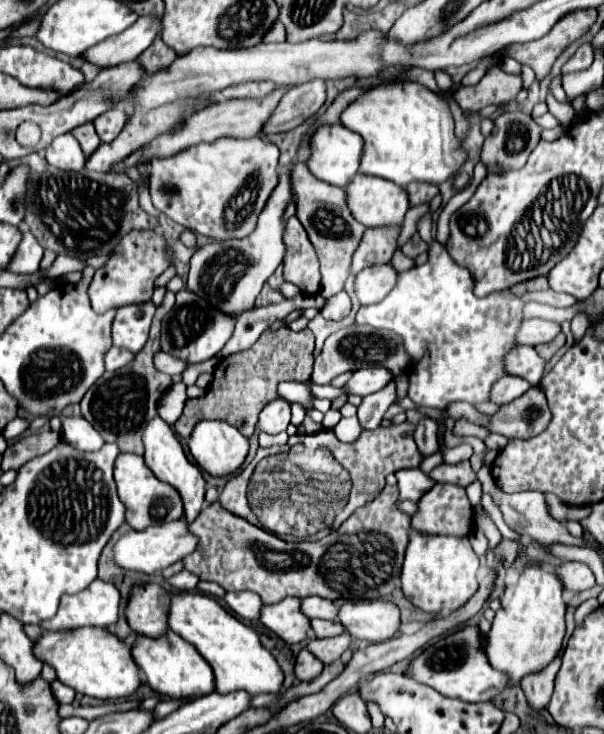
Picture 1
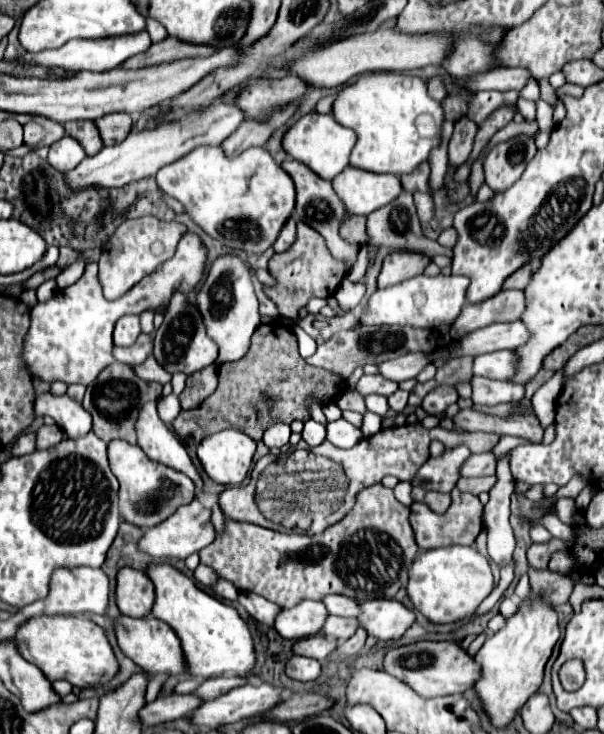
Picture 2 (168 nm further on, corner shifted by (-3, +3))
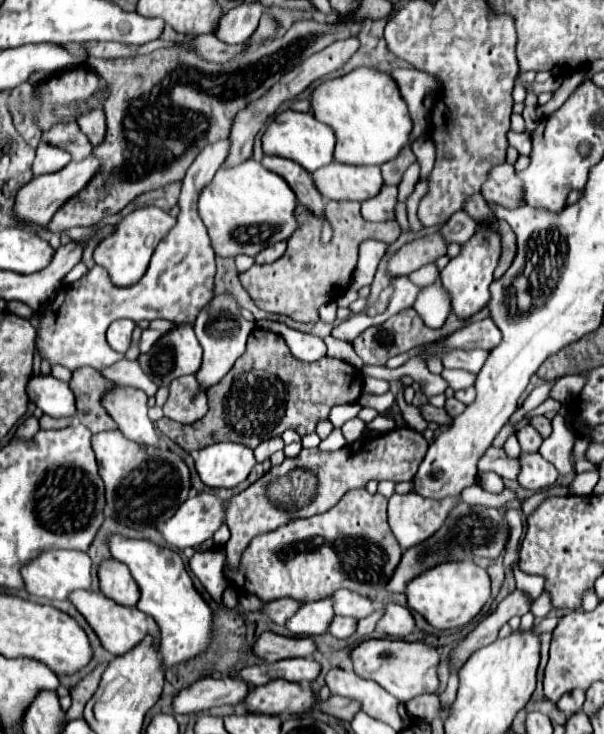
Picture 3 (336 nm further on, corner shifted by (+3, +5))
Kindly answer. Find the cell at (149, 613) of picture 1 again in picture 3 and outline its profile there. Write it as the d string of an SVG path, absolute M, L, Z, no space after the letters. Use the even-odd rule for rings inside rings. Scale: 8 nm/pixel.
M106 559L100 563L98 583L100 583L100 591L112 601L124 607L134 607L138 603L140 589L132 579L128 567L118 563L116 559Z

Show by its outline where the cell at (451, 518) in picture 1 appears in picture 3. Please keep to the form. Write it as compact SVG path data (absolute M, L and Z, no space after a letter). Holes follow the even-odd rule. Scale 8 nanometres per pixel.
M394 493L388 501L388 523L398 539L402 549L414 547L420 541L428 539L430 533L436 533L440 525L444 523L446 513L450 513L452 505L456 505L458 499L442 499L432 501L424 499L418 493Z

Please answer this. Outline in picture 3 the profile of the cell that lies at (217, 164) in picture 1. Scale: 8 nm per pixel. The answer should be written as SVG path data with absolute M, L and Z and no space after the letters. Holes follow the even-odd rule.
M254 159L232 169L220 169L198 201L200 219L208 229L214 253L220 257L234 257L238 253L254 257L274 243L288 241L298 229L294 209L296 195L288 183Z

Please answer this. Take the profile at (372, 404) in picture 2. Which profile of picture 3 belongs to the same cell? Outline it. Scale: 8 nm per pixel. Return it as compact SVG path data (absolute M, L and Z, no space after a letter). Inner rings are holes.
M388 391L384 395L362 395L358 403L364 405L364 407L372 407L378 413L384 413L386 409L390 409L394 405L394 393Z

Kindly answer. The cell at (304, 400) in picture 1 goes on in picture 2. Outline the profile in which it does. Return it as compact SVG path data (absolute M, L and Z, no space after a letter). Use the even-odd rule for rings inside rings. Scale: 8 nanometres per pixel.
M308 397L308 399L306 399L306 405L308 405L308 411L310 411L310 417L312 417L314 421L326 425L326 417L324 417L324 413L322 413L322 405L320 405L320 401L314 399L314 397Z

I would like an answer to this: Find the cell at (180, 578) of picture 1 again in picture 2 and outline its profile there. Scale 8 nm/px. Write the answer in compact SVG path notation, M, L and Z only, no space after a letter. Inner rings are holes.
M198 565L196 571L194 571L194 579L196 579L198 583L202 583L202 585L212 585L212 583L216 583L218 575L216 575L210 567L206 567L206 565Z

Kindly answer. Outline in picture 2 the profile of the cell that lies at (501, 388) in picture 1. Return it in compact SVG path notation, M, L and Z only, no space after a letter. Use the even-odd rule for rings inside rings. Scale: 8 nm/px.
M474 377L472 401L476 405L500 405L510 401L520 401L524 397L524 385L510 381L490 381L484 377Z

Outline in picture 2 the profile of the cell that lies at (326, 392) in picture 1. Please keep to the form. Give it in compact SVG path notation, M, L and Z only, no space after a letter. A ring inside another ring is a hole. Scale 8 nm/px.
M362 375L362 379L358 381L356 385L356 391L362 393L362 395L368 395L368 393L380 393L380 395L390 395L398 389L398 383L392 383L380 375Z

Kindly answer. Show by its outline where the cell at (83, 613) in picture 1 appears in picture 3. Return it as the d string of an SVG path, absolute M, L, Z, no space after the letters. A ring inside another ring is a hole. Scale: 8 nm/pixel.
M52 549L52 551L42 551L38 557L30 559L20 567L20 575L24 579L24 587L30 595L44 597L44 599L60 599L66 601L68 593L76 589L90 589L90 557L82 551L64 551L64 549Z

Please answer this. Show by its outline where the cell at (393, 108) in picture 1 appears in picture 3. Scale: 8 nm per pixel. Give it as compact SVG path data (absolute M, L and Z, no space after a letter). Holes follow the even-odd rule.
M358 67L348 75L328 79L320 83L310 97L312 113L314 117L328 125L334 135L336 135L336 149L334 149L334 161L338 163L348 163L348 165L382 165L384 161L392 161L400 153L400 149L408 143L410 131L412 131L412 119L408 115L408 107L404 99L400 97L400 91L394 83L394 79L388 73L368 69L368 67Z

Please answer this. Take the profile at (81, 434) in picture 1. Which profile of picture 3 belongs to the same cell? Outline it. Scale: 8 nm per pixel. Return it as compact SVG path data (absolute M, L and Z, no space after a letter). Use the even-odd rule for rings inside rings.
M32 375L26 393L30 401L50 417L72 417L76 413L74 395L68 383L52 375Z

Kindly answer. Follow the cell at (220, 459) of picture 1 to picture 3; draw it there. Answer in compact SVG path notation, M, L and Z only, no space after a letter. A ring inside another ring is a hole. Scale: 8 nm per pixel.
M216 443L198 451L196 471L208 487L236 487L256 465L254 453L236 443Z

